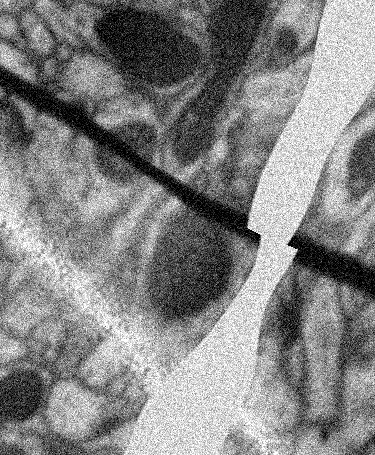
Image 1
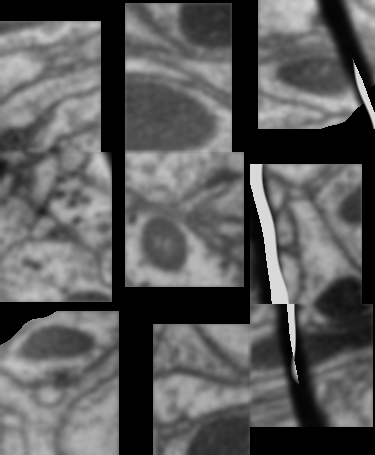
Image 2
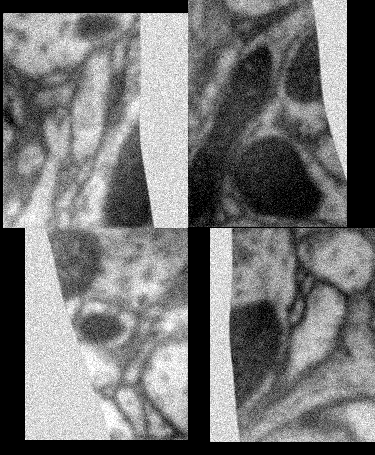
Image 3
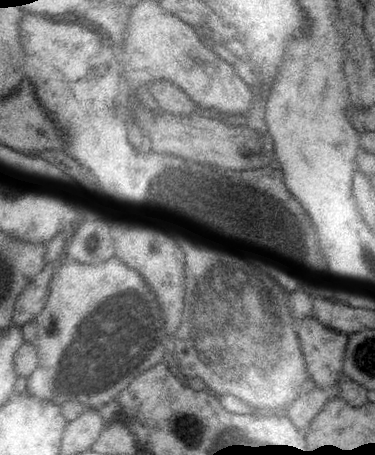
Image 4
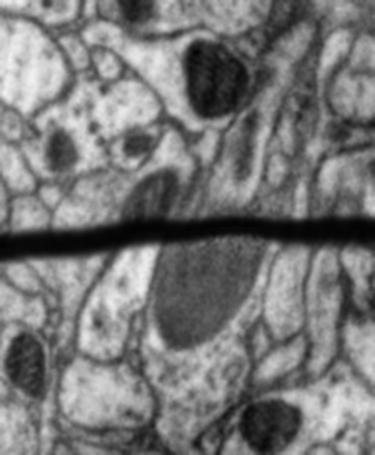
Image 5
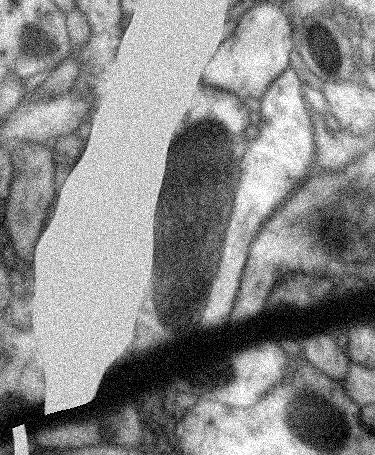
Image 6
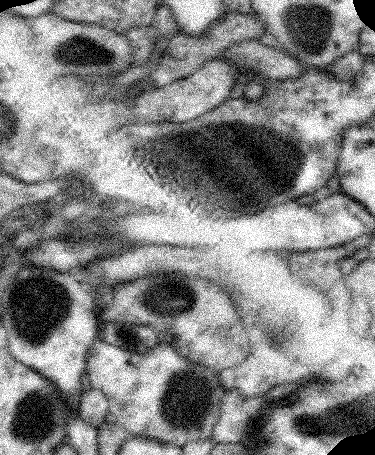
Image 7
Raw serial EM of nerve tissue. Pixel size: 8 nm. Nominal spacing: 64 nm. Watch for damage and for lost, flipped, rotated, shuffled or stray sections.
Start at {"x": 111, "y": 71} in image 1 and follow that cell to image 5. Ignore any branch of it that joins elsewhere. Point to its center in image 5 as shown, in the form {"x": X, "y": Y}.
{"x": 70, "y": 137}

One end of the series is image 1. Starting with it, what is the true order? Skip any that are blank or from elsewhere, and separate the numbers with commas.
1, 3, 2, 5, 7, 6, 4

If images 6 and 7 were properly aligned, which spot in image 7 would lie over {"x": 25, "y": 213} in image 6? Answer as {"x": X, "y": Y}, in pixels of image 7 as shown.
{"x": 156, "y": 106}

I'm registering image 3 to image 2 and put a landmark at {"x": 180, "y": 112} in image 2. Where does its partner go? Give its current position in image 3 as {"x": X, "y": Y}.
{"x": 128, "y": 218}

